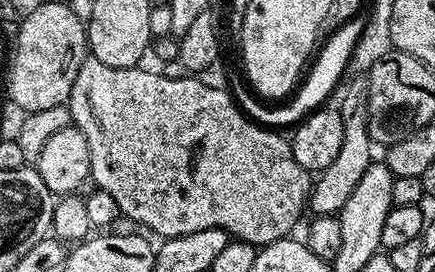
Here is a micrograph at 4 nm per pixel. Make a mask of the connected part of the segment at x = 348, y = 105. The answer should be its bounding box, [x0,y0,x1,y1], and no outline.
[310,79,374,216]

